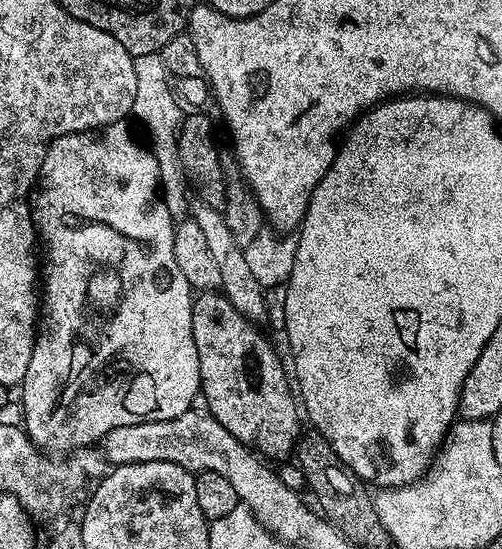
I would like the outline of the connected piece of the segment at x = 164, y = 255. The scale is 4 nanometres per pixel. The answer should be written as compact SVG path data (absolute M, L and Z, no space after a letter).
M123 119L111 122L105 128L72 132L52 140L45 149L45 157L31 193L33 227L43 253L43 299L39 304L39 323L33 338L31 363L27 365L27 374L21 379L19 391L21 412L25 415L24 430L38 449L49 454L68 454L74 448L96 445L118 426L135 426L139 422L179 418L179 414L194 407L193 399L198 399L201 391L199 350L195 350L195 334L191 330L195 296L187 278L183 278L183 270L179 270L179 262L175 262L175 250L172 248L175 217L161 200L159 166L152 151L129 133L129 123L128 119Z

